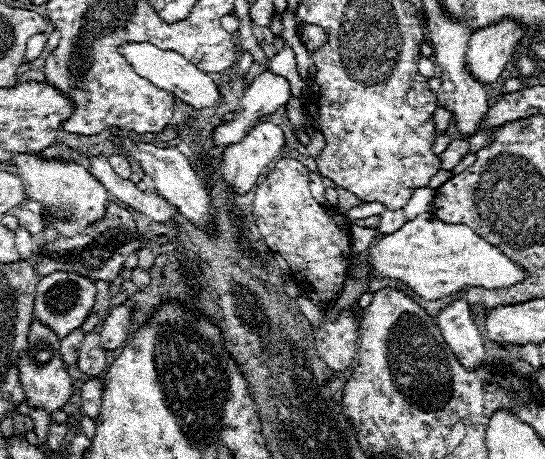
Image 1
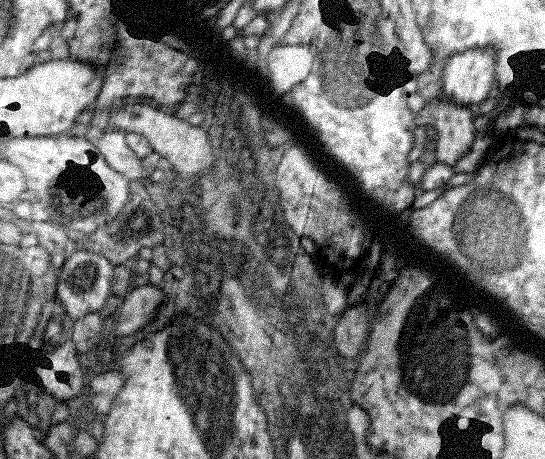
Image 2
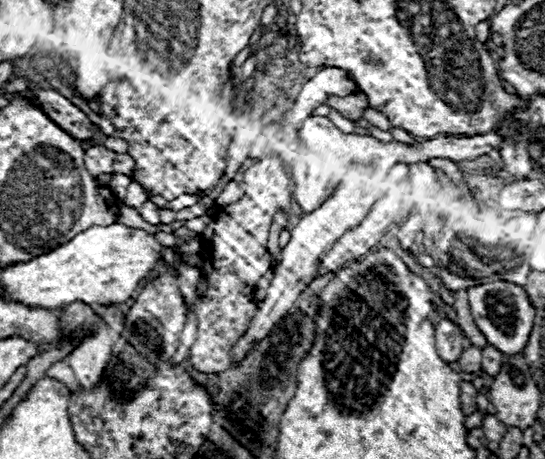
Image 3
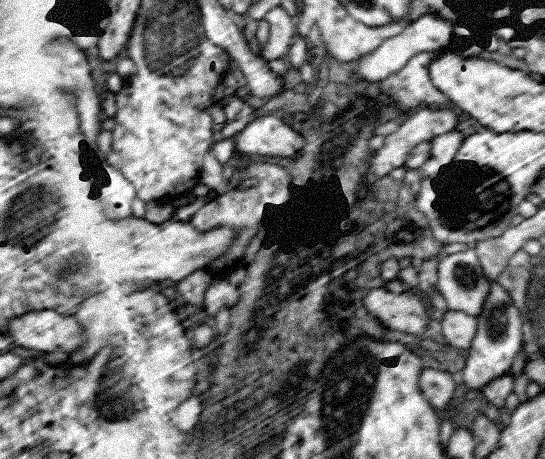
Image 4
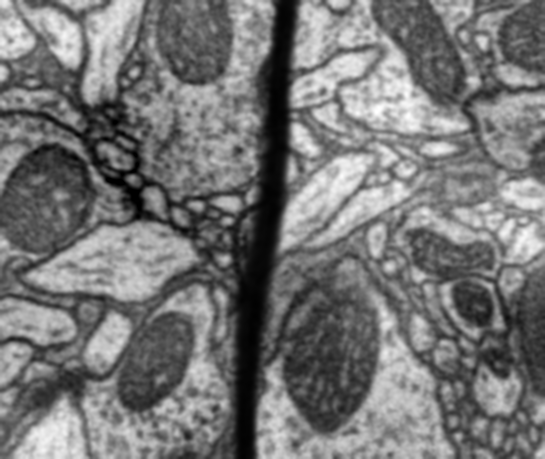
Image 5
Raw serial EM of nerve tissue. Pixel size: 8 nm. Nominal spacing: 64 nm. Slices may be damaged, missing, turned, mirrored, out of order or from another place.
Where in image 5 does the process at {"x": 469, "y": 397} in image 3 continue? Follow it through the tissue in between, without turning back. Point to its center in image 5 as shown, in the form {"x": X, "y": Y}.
{"x": 447, "y": 394}

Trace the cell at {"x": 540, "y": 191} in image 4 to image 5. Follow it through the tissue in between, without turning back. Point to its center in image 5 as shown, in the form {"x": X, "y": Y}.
{"x": 529, "y": 193}

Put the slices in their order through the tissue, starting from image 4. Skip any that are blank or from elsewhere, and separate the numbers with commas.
4, 2, 1, 5, 3

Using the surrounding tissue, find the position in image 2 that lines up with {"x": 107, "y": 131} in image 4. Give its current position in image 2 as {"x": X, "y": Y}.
{"x": 412, "y": 165}

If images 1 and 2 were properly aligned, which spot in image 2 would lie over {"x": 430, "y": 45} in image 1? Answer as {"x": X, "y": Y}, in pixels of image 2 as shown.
{"x": 417, "y": 59}

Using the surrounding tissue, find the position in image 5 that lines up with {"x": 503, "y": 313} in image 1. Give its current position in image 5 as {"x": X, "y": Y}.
{"x": 61, "y": 313}

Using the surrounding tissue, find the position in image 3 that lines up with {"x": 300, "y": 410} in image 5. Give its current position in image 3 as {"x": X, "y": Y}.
{"x": 332, "y": 414}

